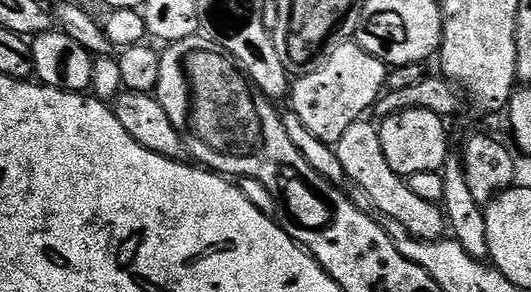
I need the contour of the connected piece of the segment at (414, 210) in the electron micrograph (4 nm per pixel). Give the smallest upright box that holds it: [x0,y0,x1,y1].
[336,118,448,240]

